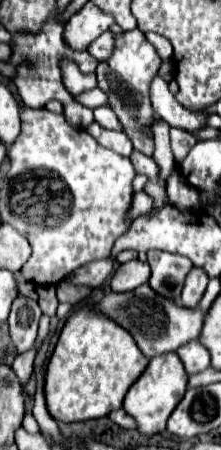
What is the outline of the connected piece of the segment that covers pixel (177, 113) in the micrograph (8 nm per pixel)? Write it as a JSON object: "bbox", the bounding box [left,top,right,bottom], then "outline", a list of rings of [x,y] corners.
{"bbox":[150,75,204,131],"outline":[[[156,75],[150,83],[150,101],[154,113],[172,127],[180,127],[184,131],[196,131],[204,127],[204,115],[190,113],[188,109],[184,109],[174,99],[174,95],[168,89],[168,83],[160,75]]]}

